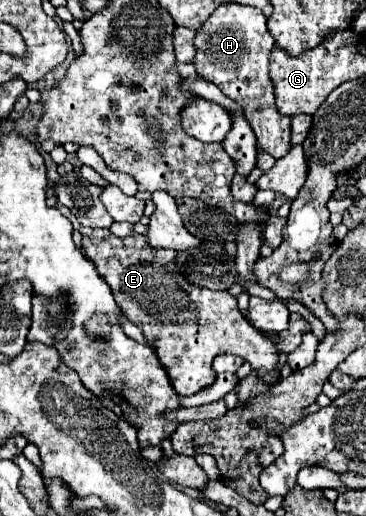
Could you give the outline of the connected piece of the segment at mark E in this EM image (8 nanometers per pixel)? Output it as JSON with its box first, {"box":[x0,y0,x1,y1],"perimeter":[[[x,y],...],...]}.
{"box":[81,235,277,395],"perimeter":[[[111,235],[109,239],[103,239],[103,241],[83,237],[81,245],[83,245],[83,253],[95,263],[99,275],[111,287],[113,297],[117,305],[121,307],[123,315],[133,325],[137,325],[143,331],[145,339],[153,345],[161,365],[165,367],[171,379],[173,389],[179,395],[195,395],[197,391],[201,391],[203,387],[215,381],[215,371],[211,363],[219,353],[235,353],[243,357],[245,361],[249,361],[253,369],[267,369],[267,371],[275,369],[277,353],[273,351],[273,343],[267,337],[263,337],[241,315],[241,311],[237,309],[237,299],[229,295],[227,291],[211,291],[211,289],[195,287],[193,283],[189,283],[189,279],[185,279],[185,275],[181,273],[175,261],[179,255],[175,249],[155,249],[147,243],[145,235],[131,235],[125,239]]]}

